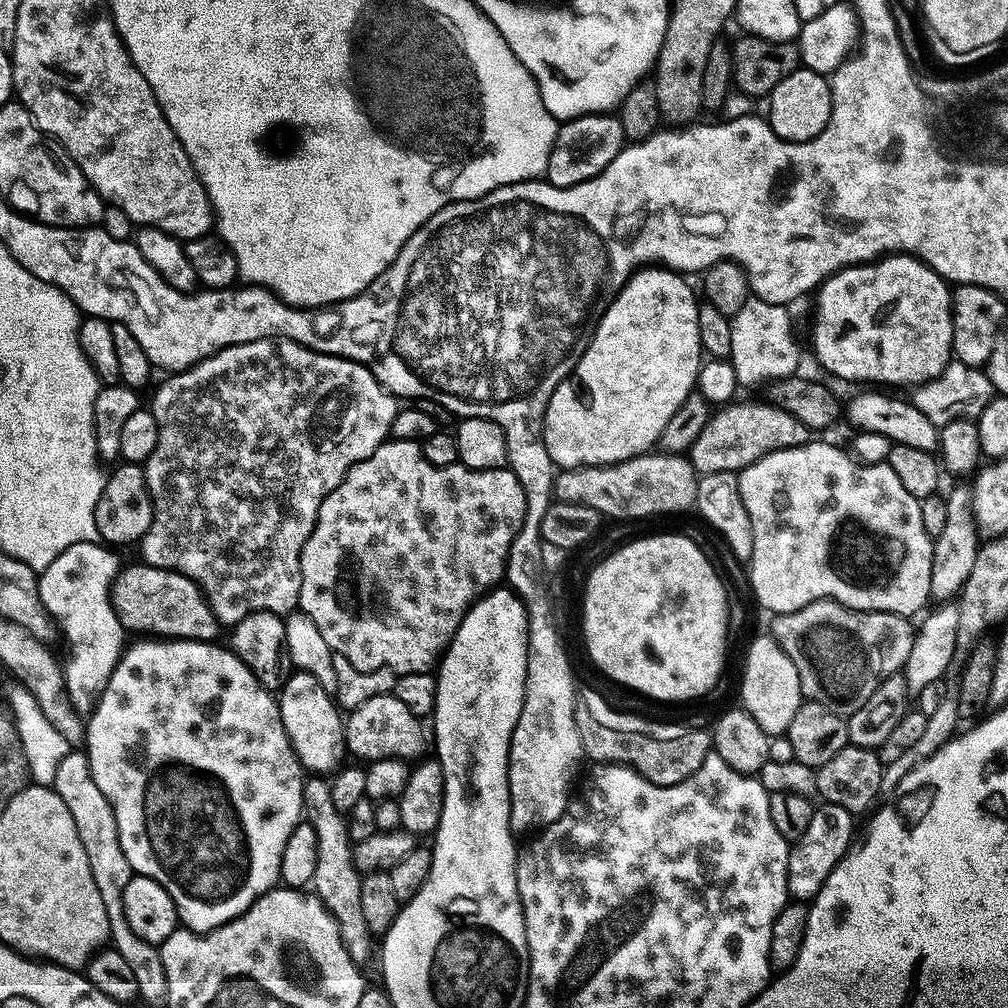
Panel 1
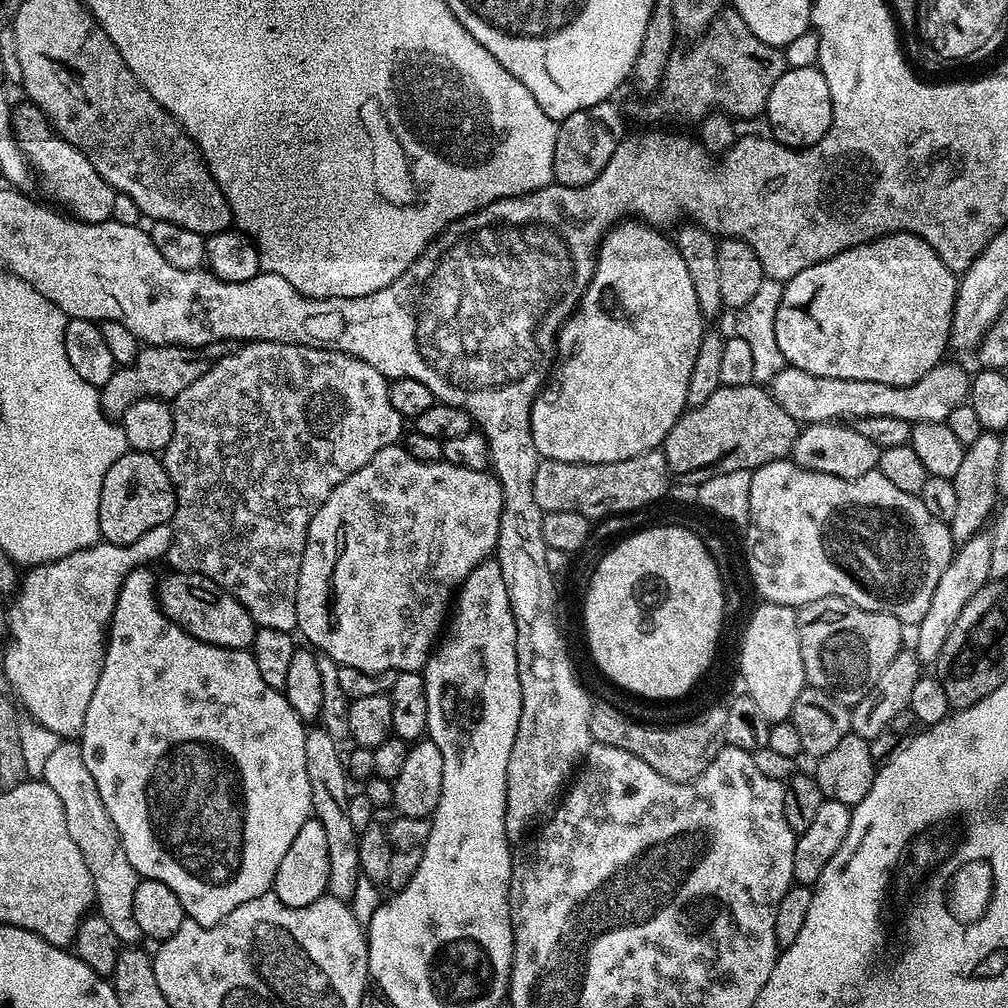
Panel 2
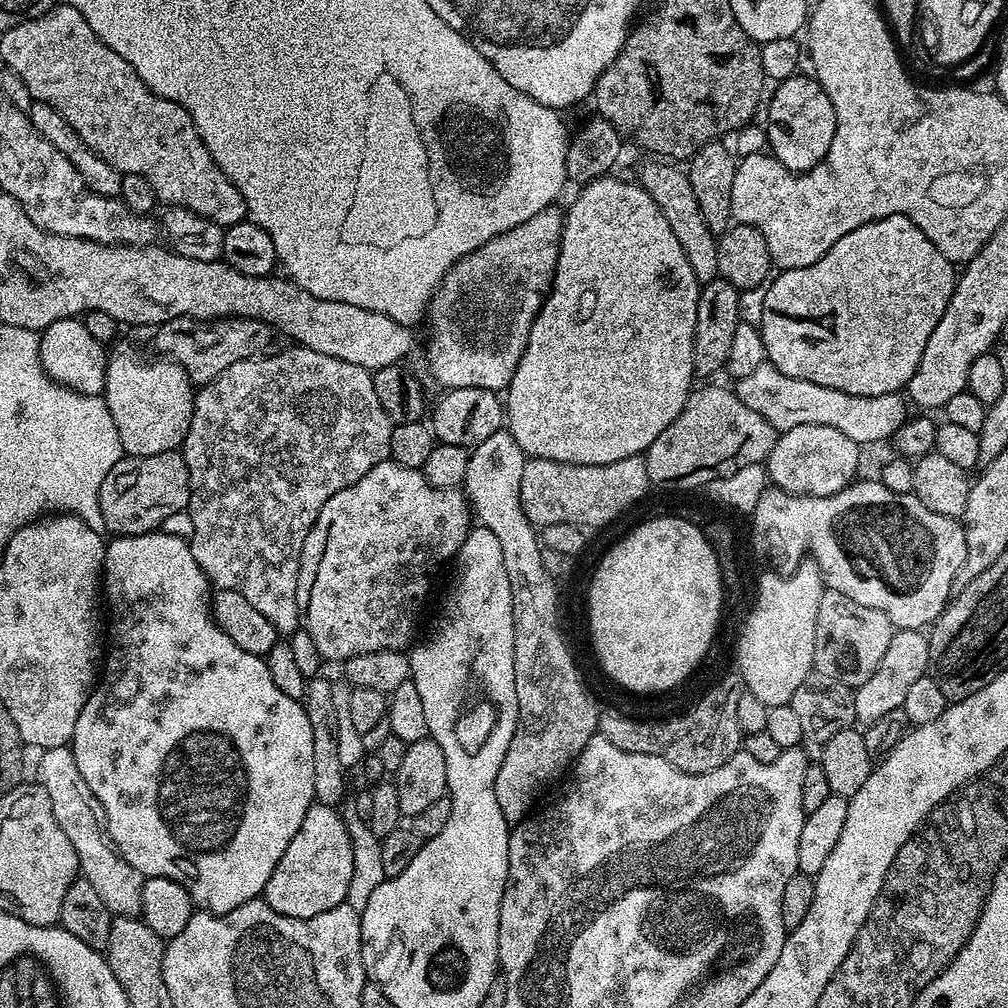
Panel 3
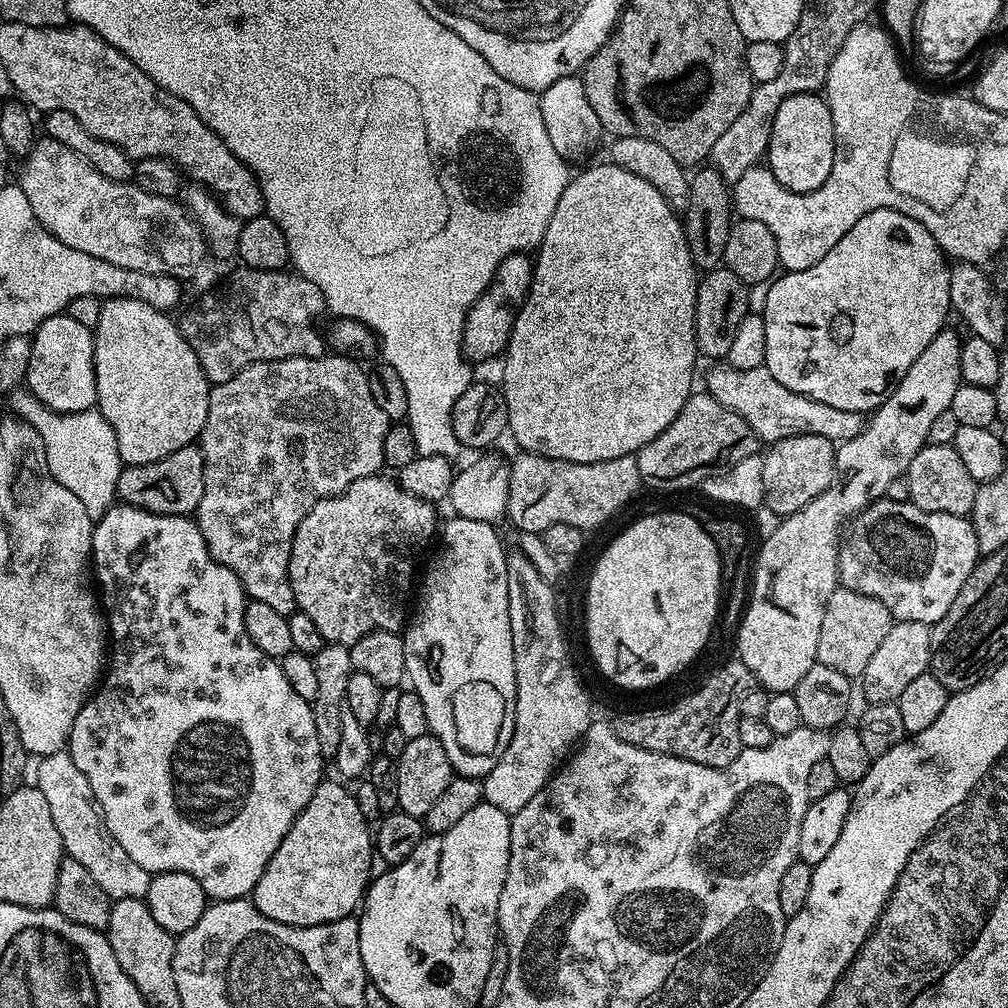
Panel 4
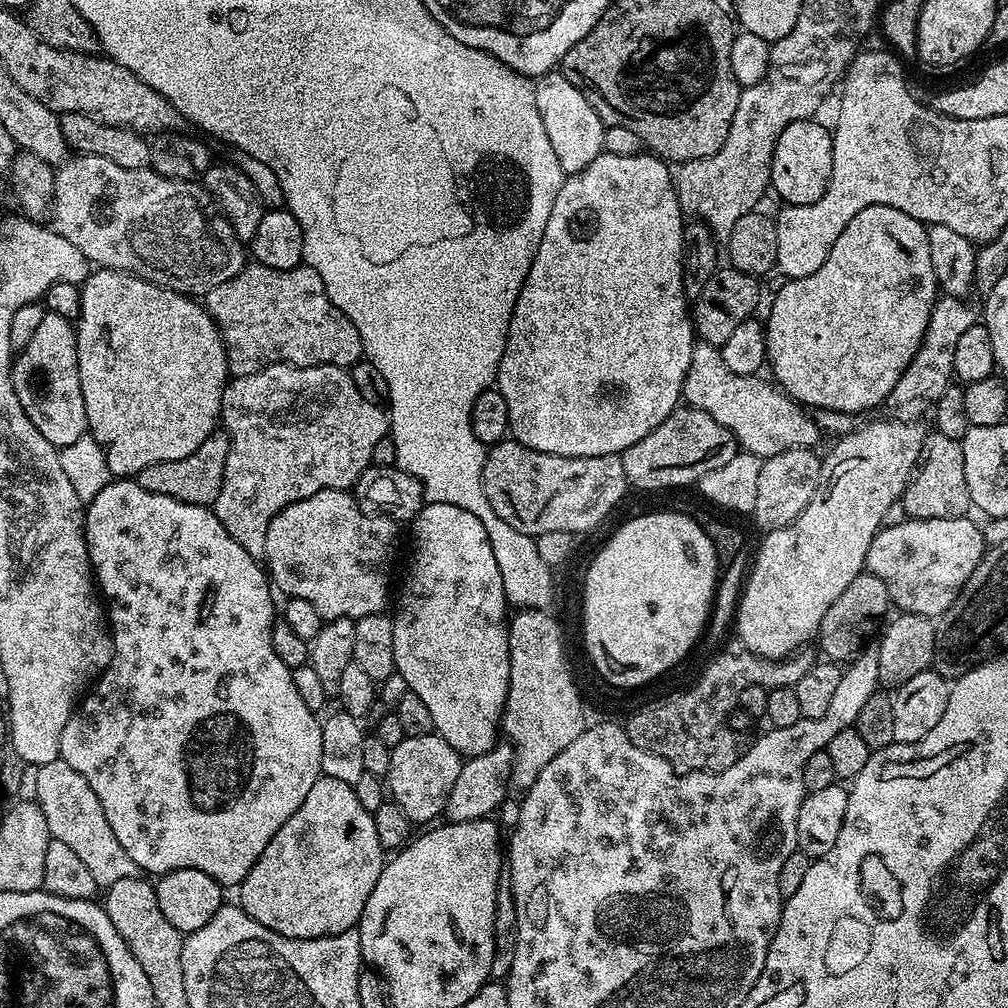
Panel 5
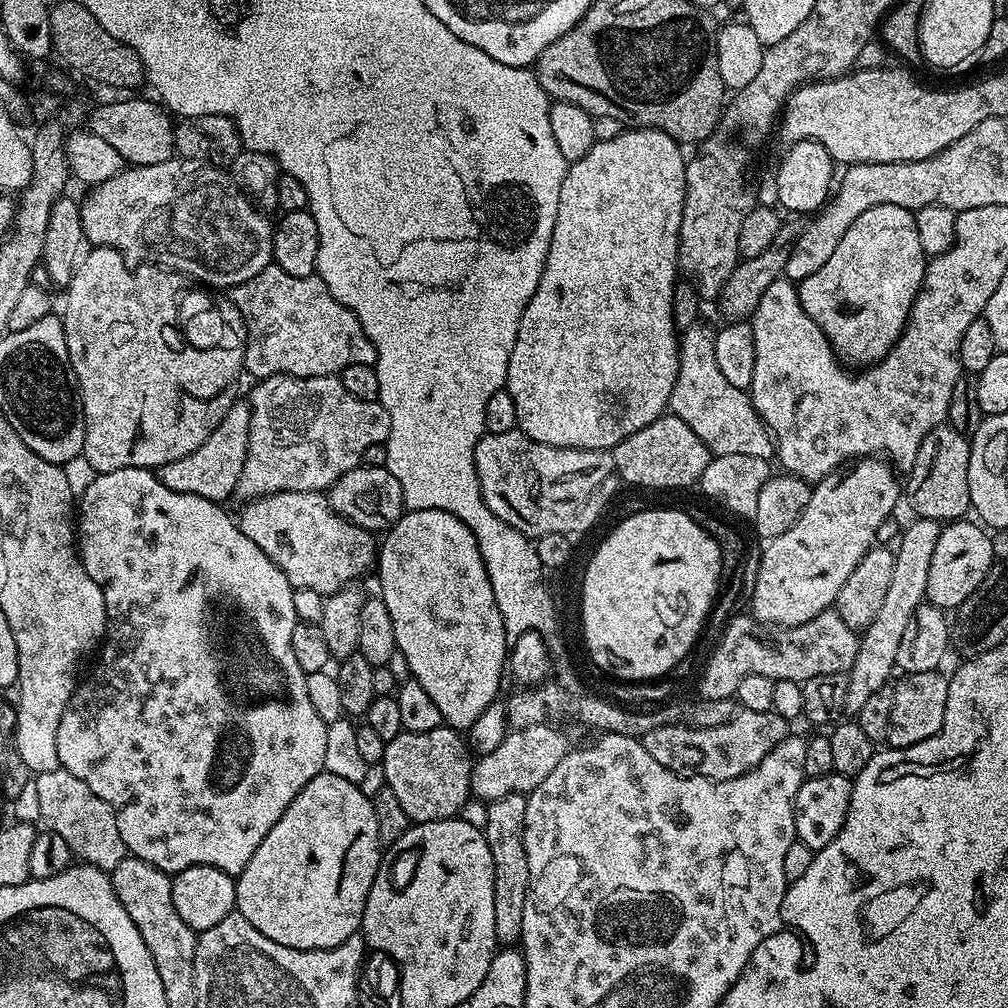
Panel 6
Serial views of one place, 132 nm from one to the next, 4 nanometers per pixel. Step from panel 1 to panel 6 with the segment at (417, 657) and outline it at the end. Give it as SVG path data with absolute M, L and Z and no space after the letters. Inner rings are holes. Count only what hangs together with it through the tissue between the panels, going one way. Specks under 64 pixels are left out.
M279 492L263 496L257 500L247 501L238 515L238 523L242 534L286 574L293 588L314 590L322 597L333 596L341 592L347 584L359 581L359 576L368 572L368 567L375 565L378 560L378 544L373 533L367 528L359 528L354 522L342 518L328 504L328 497L324 492Z

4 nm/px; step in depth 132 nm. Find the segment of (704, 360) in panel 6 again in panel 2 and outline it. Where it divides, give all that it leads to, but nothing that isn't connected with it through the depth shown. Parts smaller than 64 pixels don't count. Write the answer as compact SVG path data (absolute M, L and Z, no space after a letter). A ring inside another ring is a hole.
M941 362L934 370L930 370L918 382L910 386L890 386L886 382L862 382L861 380L847 380L846 378L822 378L818 374L810 374L806 370L798 370L785 366L780 373L771 380L770 391L772 397L801 425L823 424L825 422L855 422L862 418L882 418L882 414L890 418L906 418L917 424L922 422L944 422L954 409L968 403L968 386L970 372L959 368L956 364Z

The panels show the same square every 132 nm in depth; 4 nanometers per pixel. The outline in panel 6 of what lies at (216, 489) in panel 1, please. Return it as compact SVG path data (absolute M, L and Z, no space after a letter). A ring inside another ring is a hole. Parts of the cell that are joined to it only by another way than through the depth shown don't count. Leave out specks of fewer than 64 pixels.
M339 375L311 376L310 378L271 376L265 380L256 380L253 385L252 393L247 393L246 396L248 403L252 406L250 442L248 443L248 453L246 454L246 466L242 466L242 478L238 478L238 486L234 493L235 499L240 499L240 502L257 500L263 496L278 494L279 492L324 492L331 488L334 482L338 482L338 478L342 478L342 474L361 467L367 448L375 444L385 443L390 434L390 414L386 414L386 410L375 400L354 398L354 394L350 394L350 390L346 390L346 386L342 386Z

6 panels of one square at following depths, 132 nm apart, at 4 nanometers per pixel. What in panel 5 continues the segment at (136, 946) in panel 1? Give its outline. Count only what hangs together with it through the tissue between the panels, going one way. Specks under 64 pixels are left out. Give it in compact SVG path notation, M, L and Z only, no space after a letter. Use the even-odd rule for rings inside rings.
M65 760L46 762L38 767L38 794L35 803L39 804L42 814L46 814L46 826L53 840L70 846L74 854L90 869L94 882L107 890L114 882L122 878L134 878L141 875L142 869L126 854L122 842L118 842L114 830L110 830L110 822L106 822L106 810L102 810L102 802L98 802L98 794L90 790L90 782L70 766Z

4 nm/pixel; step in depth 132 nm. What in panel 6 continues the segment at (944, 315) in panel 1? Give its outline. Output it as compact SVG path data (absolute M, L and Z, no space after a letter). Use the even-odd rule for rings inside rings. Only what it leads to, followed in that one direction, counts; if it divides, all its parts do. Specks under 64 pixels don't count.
M874 206L850 222L828 261L810 278L799 281L802 310L818 322L832 351L845 365L877 364L896 345L908 324L925 267L913 209Z

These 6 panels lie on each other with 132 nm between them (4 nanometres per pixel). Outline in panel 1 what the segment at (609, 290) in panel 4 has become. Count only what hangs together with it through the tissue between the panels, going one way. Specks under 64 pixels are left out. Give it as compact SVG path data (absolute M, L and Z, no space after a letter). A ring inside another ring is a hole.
M645 266L632 273L627 282L620 287L620 292L600 313L591 329L586 350L576 364L575 373L567 376L558 386L558 390L554 390L554 394L550 394L550 402L546 406L544 445L557 469L582 468L590 464L617 464L635 456L643 456L645 452L651 452L659 445L660 435L666 430L666 422L670 422L670 418L674 418L678 406L682 406L682 402L686 402L688 395L696 388L696 379L702 363L702 349L698 334L700 304L698 303L698 296L696 300L691 286L684 280L687 279L681 273L673 272L670 268Z

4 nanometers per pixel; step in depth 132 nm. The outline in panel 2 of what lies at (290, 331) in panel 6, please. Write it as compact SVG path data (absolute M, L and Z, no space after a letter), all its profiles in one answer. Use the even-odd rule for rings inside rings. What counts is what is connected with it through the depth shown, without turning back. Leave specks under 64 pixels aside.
M219 340L206 348L187 348L177 344L150 344L141 347L138 358L134 358L132 364L119 365L110 382L99 388L102 410L109 418L120 418L126 410L130 410L130 406L134 406L134 402L163 397L164 388L172 388L170 392L173 397L182 394L190 382L198 382L198 378L202 378L202 374L206 374L214 362L230 355L232 351L234 344L230 340Z

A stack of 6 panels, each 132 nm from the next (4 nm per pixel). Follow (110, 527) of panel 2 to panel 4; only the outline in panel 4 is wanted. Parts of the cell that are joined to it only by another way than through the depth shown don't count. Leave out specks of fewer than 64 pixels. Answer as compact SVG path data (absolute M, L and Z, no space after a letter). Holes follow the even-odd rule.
M187 444L182 446L182 450L174 450L174 454L158 462L121 467L116 483L116 500L154 514L191 517L198 502L202 502L203 485L202 450L196 444Z

